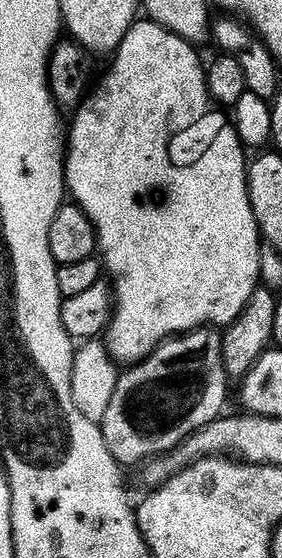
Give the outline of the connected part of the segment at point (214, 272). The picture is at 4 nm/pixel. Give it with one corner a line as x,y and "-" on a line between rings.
136,19
135,23
129,26
129,30
125,30
125,38
110,57
111,69
104,74
103,81
92,92
90,89
74,109
76,112
71,120
71,132
69,128
65,136
63,161
65,188
70,199
78,204
81,210
85,210
89,222
95,228
97,252
109,277
113,297
111,321
107,323
105,329
105,337
107,336
105,347
112,360
119,366
130,366
138,360
144,360
161,341
167,340
170,336
177,336
180,332
191,332
194,328
204,326
232,324
259,284
261,237
247,193
248,161
243,160
245,147
238,138
232,117
222,107
213,103
210,90
207,89
204,61
199,61
199,56
195,52
198,52
196,45
165,30
165,26
161,26
157,21

